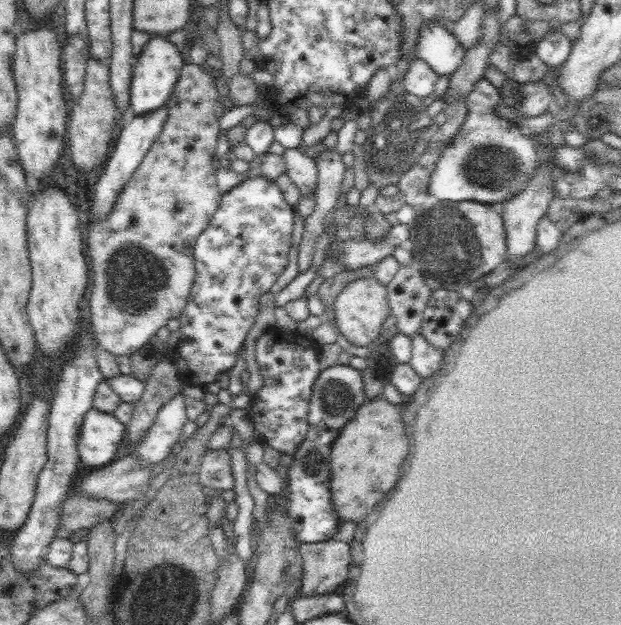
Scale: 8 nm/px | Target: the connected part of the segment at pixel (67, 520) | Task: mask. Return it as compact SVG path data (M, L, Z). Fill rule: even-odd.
M73 492L63 501L60 527L70 533L80 528L93 529L101 521L115 520L124 507L123 503L111 502L105 498L82 497Z

